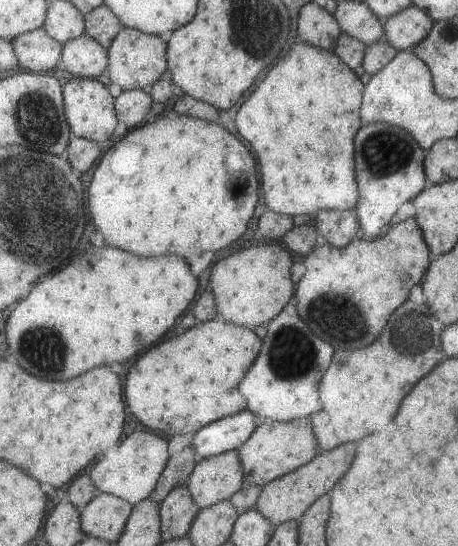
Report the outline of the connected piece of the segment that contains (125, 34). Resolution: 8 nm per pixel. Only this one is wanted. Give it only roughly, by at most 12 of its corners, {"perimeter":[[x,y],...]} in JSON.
{"perimeter":[[124,26],[109,79],[123,91],[155,85],[169,70],[167,37]]}

